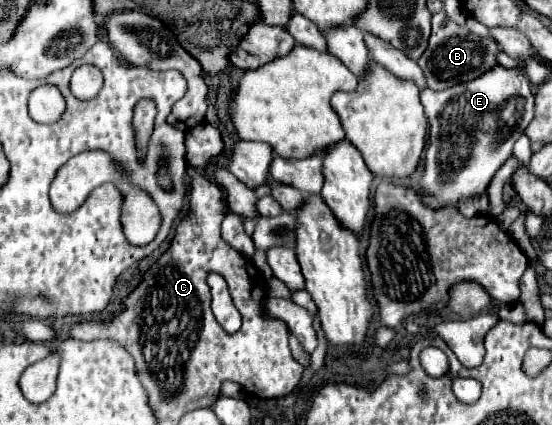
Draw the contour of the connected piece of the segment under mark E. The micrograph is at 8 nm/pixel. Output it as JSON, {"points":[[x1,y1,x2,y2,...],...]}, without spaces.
{"points":[[495,65,483,75,475,77,473,81,453,85,451,89,445,91,421,89,419,97,431,125,429,147,425,153,425,173,419,185,419,193,427,197,429,205,455,205,463,197,485,193,495,171,513,155,515,141,533,119,535,97,531,93,527,77,523,77,519,69,507,69,503,65]]}

